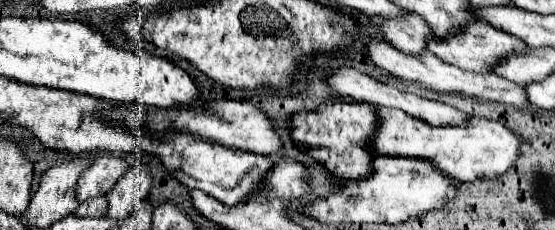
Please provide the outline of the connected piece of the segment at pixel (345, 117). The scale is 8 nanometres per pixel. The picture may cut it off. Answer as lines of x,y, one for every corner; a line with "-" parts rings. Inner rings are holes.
327,101
315,111
301,111
291,117
293,143
321,163
337,179
357,179
371,173
369,141
375,131
375,107
369,103

